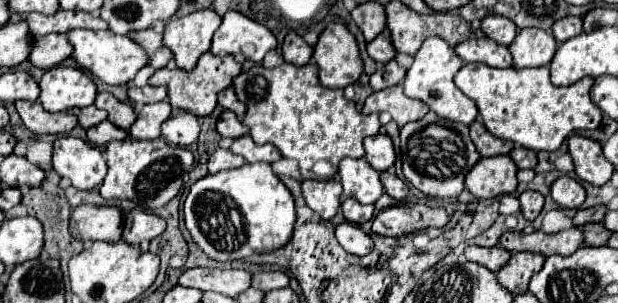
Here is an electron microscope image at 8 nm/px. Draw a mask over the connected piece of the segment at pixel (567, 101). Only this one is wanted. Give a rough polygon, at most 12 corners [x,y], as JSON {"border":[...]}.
{"border":[[464,64],[456,86],[494,136],[558,150],[596,130],[592,78]]}

